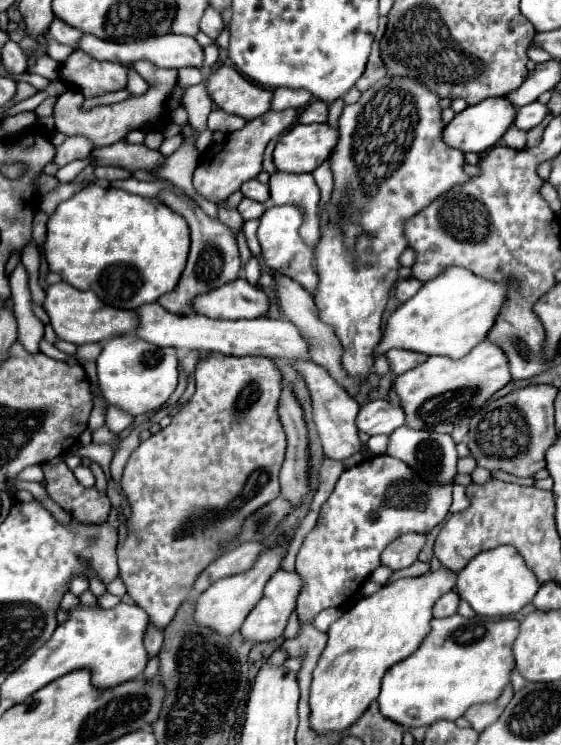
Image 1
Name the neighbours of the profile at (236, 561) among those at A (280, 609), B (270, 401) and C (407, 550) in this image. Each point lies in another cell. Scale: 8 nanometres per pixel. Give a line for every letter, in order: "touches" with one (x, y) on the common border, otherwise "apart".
A: apart
B: touches (204, 569)
C: apart

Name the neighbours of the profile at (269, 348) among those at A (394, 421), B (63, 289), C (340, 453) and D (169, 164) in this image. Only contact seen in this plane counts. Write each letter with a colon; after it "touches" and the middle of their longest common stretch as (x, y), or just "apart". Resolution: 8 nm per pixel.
A: apart
B: touches (137, 322)
C: touches (301, 360)
D: apart

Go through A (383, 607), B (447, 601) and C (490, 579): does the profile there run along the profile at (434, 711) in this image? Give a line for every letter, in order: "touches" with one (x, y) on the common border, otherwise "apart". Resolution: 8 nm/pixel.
A: touches (404, 659)
B: touches (445, 617)
C: touches (495, 618)

